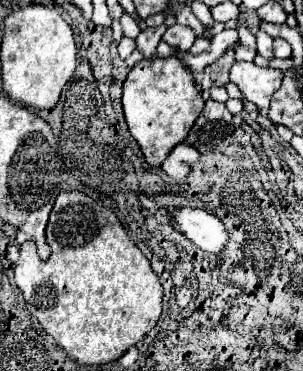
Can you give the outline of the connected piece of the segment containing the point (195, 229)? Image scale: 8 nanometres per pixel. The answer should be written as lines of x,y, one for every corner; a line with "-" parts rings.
180,206
170,212
170,226
206,252
222,252
228,240
224,224
202,208

